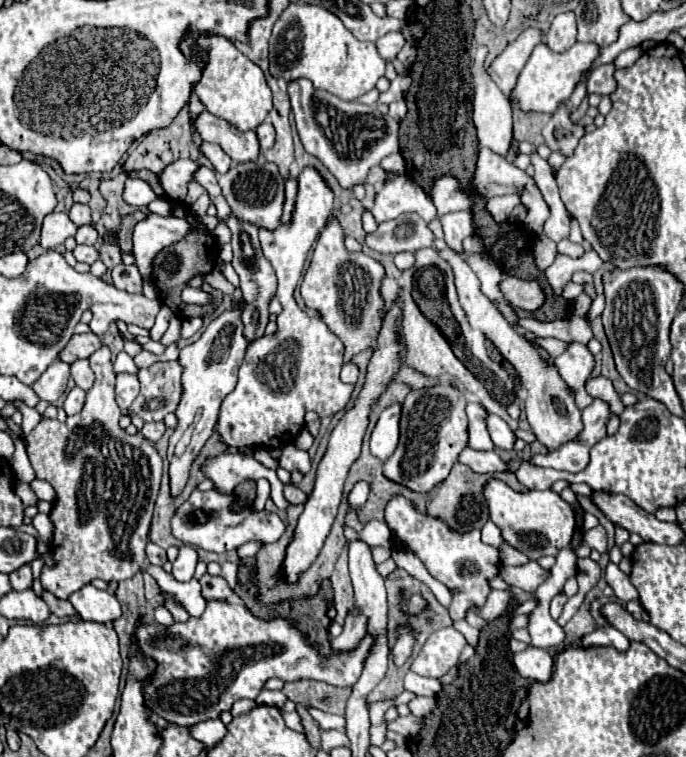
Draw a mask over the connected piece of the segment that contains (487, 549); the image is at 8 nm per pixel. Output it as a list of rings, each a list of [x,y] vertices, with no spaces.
[[[394,496],[388,502],[386,522],[388,522],[388,528],[392,530],[392,534],[396,538],[396,544],[406,546],[410,552],[414,552],[422,560],[426,570],[436,580],[440,580],[448,588],[458,590],[456,596],[452,598],[450,608],[448,608],[452,620],[462,620],[470,606],[474,606],[474,604],[482,606],[486,602],[486,594],[490,594],[488,578],[498,574],[500,560],[498,560],[498,550],[496,548],[492,548],[488,544],[482,544],[478,530],[466,532],[466,534],[450,532],[450,528],[446,528],[446,524],[442,524],[442,520],[434,520],[432,516],[420,514],[402,496]]]

